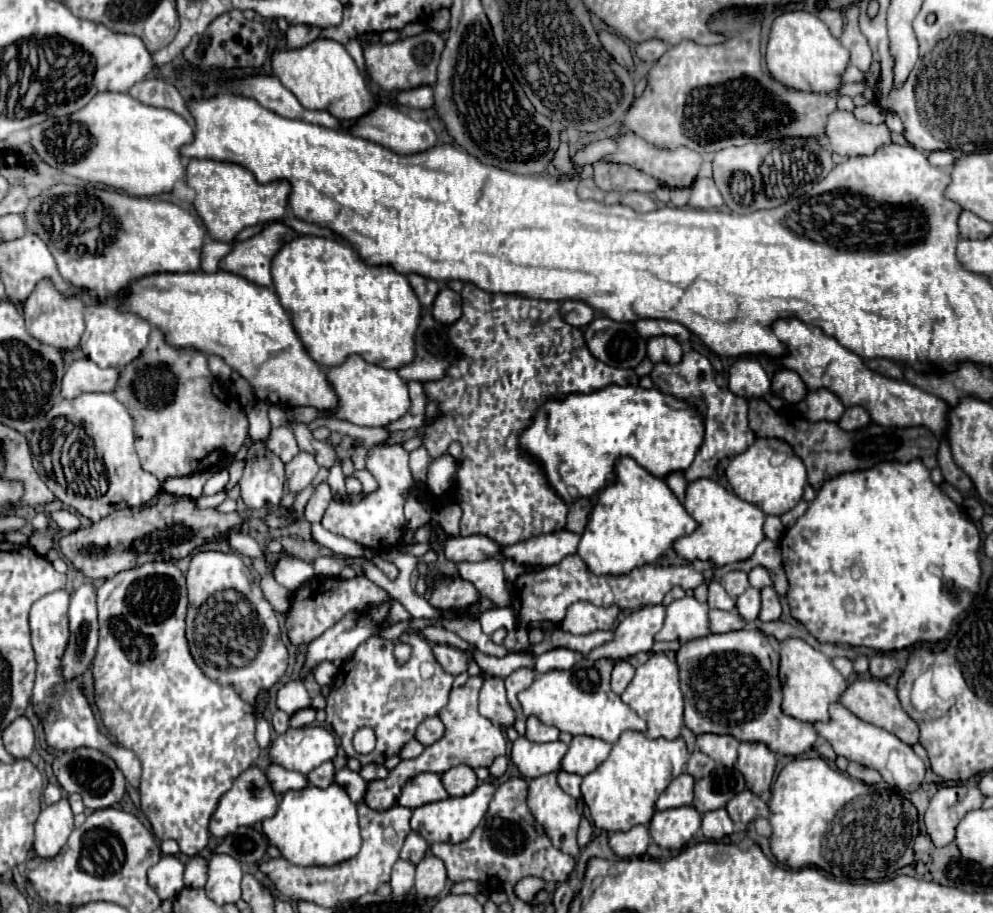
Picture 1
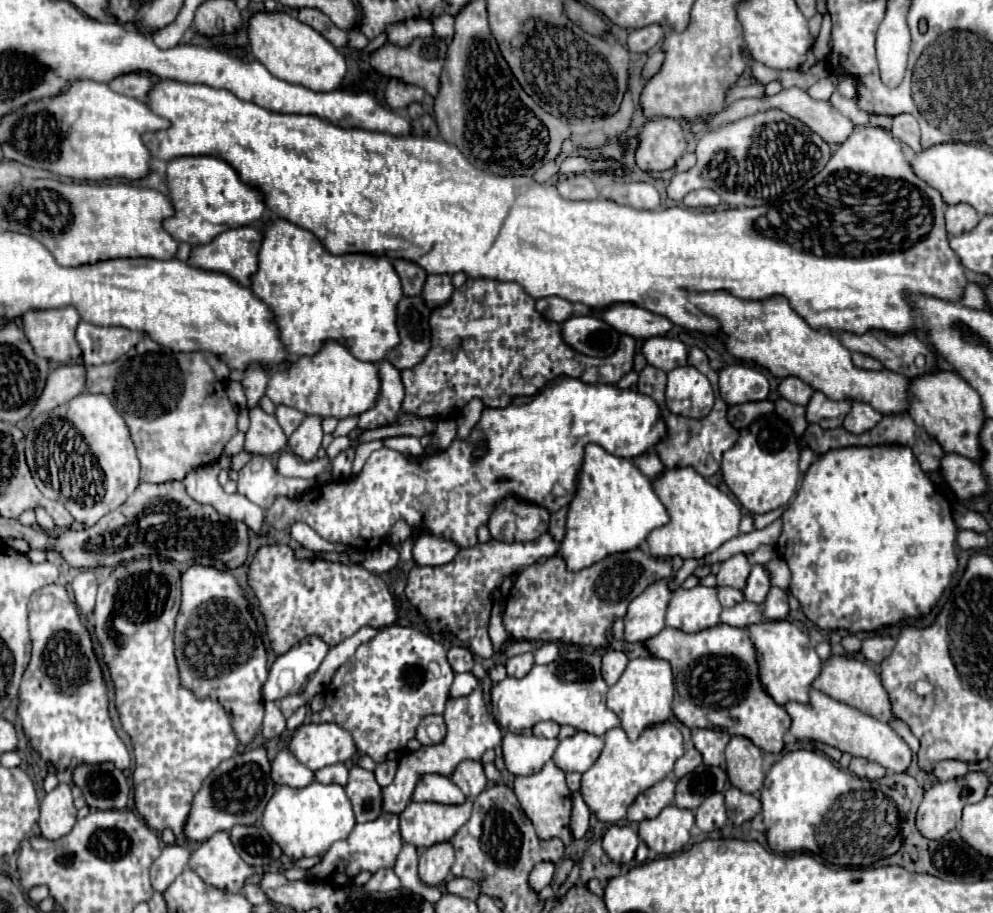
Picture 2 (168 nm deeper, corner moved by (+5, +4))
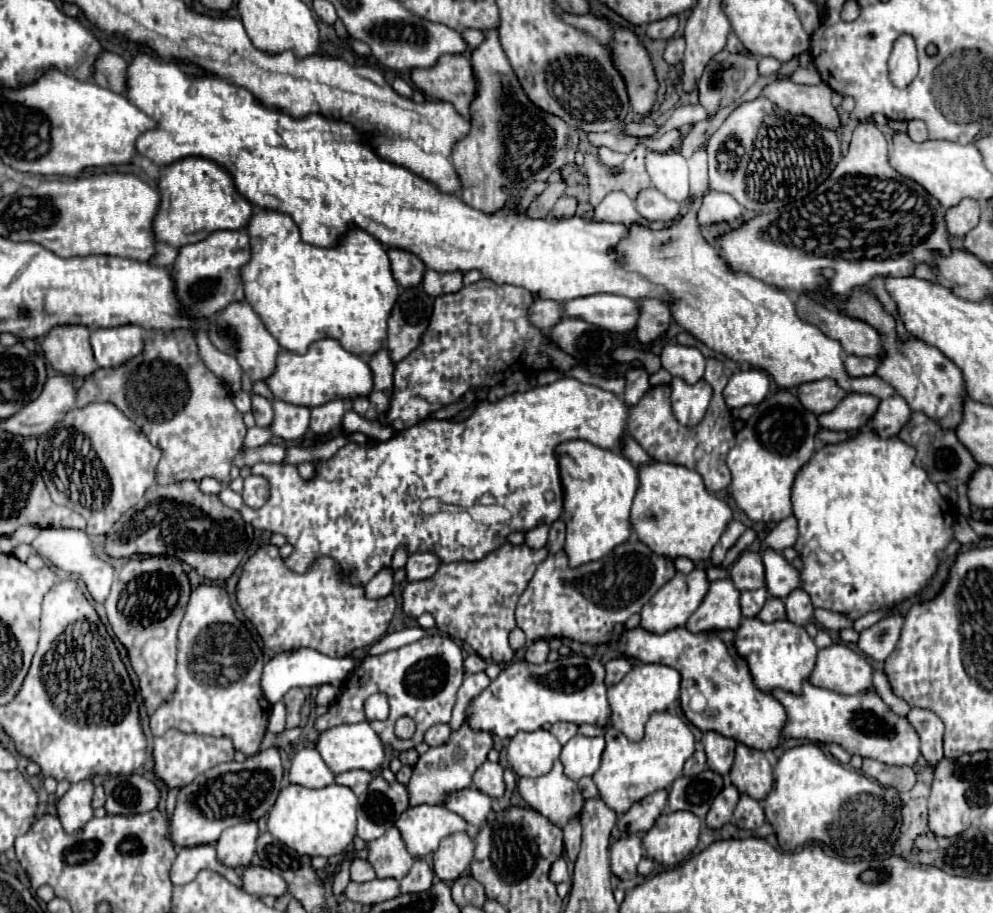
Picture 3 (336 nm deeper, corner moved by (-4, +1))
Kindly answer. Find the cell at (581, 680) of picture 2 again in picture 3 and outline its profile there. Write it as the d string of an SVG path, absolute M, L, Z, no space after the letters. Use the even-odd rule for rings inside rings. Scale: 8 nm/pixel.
M563 655L555 663L509 663L495 681L477 697L473 699L471 707L467 709L467 721L473 729L485 729L501 739L513 737L519 731L537 731L543 725L553 725L557 721L569 721L575 725L587 723L595 727L607 727L611 721L611 707L607 703L607 687L605 687L605 667L597 659L587 659L585 655Z

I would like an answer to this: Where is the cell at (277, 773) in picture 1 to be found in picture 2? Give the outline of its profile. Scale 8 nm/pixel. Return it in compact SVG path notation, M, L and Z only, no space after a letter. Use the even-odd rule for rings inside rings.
M286 748L278 752L272 762L272 780L278 786L284 784L292 788L304 788L314 782L314 772L308 766L300 764L300 760L296 760L296 756Z

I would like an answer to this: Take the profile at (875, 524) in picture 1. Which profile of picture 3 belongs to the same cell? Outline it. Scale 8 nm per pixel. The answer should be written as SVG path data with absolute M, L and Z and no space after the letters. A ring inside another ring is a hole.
M861 431L857 435L853 435L853 439L847 439L843 443L837 445L827 445L821 451L817 451L811 461L799 471L795 485L793 485L793 515L797 517L799 523L799 537L795 543L795 551L799 553L799 559L803 561L803 571L801 571L801 589L807 591L807 595L811 597L813 607L823 607L827 611L833 613L841 613L847 619L855 621L861 615L869 613L869 611L881 611L887 607L897 607L903 601L915 597L921 593L921 589L925 589L933 575L939 569L939 555L947 549L947 545L953 541L953 525L955 525L955 511L945 503L945 499L941 497L937 485L933 481L929 481L927 473L917 467L913 463L915 459L915 449L911 445L907 445L905 441L891 437L891 439L877 439L877 435L869 435L869 431Z

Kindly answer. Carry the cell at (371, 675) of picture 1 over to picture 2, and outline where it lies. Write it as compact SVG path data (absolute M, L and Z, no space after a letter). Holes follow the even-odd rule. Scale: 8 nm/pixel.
M388 626L382 628L370 642L358 646L354 656L338 668L332 682L324 690L324 708L312 714L314 724L322 722L336 722L352 732L358 752L370 756L374 762L384 762L388 752L400 750L414 738L416 728L424 716L442 714L444 704L448 700L448 690L452 684L454 672L446 660L446 646L408 626Z

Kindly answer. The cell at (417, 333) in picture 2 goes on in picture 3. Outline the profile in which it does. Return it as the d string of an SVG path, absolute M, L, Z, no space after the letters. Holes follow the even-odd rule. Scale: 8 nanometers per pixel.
M421 287L403 289L399 301L393 307L389 317L389 337L387 349L395 363L403 361L409 353L413 353L421 337L429 325L429 317L433 311L433 299L425 295Z

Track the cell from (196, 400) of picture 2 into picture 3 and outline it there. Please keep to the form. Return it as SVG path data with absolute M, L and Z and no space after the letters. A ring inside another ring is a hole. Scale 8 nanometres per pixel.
M177 329L171 333L145 331L145 349L141 355L133 357L129 363L123 363L117 369L97 369L89 377L85 377L83 385L77 391L77 407L95 401L109 401L117 405L117 409L123 411L147 435L147 439L163 451L155 477L159 485L201 481L205 477L215 477L229 485L231 459L243 449L247 427L243 423L243 415L233 405L231 391L225 389L201 361L191 329Z

